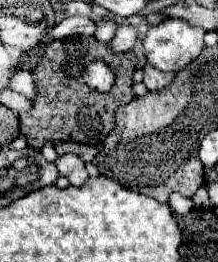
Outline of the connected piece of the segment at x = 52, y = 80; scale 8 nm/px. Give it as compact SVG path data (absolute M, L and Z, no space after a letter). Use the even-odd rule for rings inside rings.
M69 37L63 41L53 41L39 65L33 71L35 85L39 89L37 101L33 101L33 109L19 117L21 121L21 133L27 137L29 147L41 149L43 143L51 141L77 141L87 145L101 145L105 135L115 125L115 109L117 105L129 103L133 99L133 71L137 69L137 55L133 51L127 53L115 53L109 45L97 41L95 37ZM93 61L103 61L109 65L115 73L115 83L111 91L97 93L91 89L83 75L85 69Z

